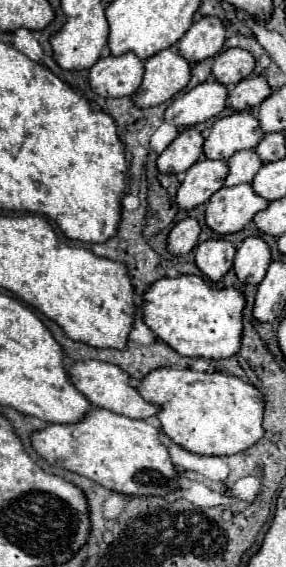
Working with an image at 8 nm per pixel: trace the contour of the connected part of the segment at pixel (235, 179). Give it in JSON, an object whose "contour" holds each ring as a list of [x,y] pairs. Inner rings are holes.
{"contour":[[[254,149],[238,151],[238,153],[234,153],[228,159],[230,173],[228,173],[228,177],[226,177],[224,183],[228,187],[240,185],[240,183],[250,183],[262,165],[264,165],[264,161],[258,157],[258,153]]]}

